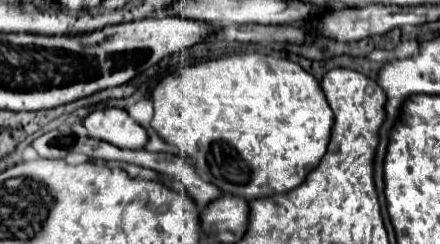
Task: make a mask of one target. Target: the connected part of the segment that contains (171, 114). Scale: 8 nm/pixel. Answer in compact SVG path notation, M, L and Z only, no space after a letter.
M256 52L232 54L200 66L182 66L158 82L152 100L152 126L158 134L170 146L186 154L194 162L198 174L222 188L222 194L246 200L288 192L300 186L326 154L334 126L334 112L320 82L310 72L296 62Z

